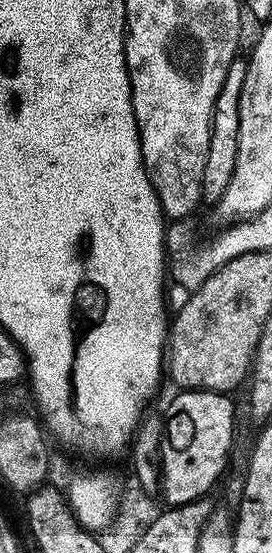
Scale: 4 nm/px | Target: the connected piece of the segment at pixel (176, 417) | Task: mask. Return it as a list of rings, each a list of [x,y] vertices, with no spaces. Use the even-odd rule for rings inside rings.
[[[181,390],[170,400],[169,411],[163,414],[160,488],[169,506],[182,506],[206,497],[226,473],[233,438],[234,403],[228,393],[215,390]]]

